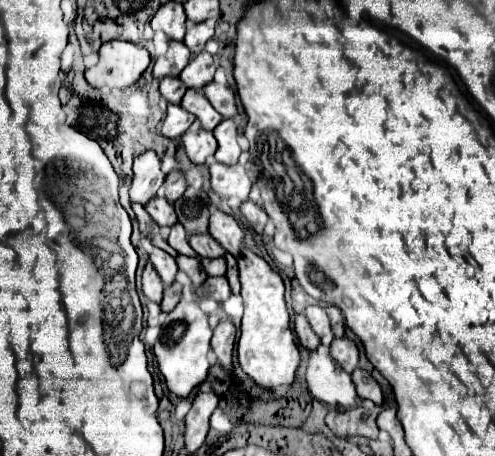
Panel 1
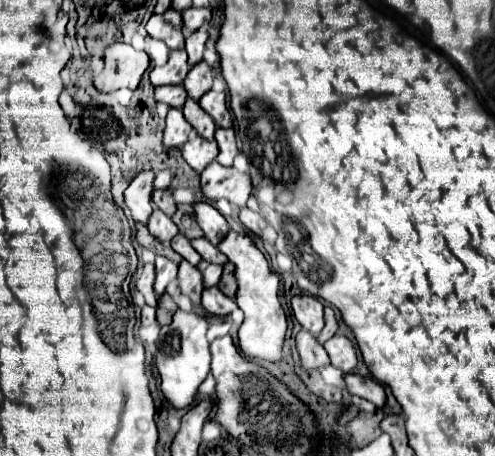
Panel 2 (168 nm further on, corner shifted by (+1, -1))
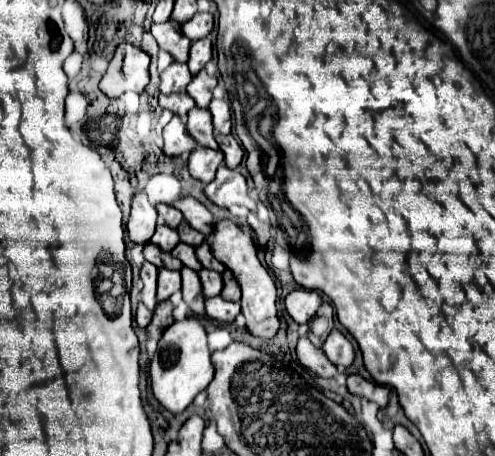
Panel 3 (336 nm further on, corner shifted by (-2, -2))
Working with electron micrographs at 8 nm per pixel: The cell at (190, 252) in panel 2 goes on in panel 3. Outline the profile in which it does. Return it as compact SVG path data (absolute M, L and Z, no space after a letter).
M179 242L171 254L173 254L175 258L179 258L187 268L191 268L191 270L195 270L195 272L199 272L199 270L203 268L201 262L199 262L197 256L195 256L195 248L193 248L193 246L187 246L187 244Z

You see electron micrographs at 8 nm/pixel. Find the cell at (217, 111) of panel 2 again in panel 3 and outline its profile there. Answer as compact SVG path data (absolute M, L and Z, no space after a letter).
M211 100L209 104L209 112L213 116L213 126L217 132L221 134L229 134L231 132L231 126L233 126L233 120L231 120L231 108L229 108L229 102L227 100Z

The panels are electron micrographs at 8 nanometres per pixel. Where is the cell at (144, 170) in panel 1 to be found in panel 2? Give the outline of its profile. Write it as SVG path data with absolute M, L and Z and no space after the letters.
M142 171L136 175L136 179L128 185L124 193L124 201L132 211L132 219L142 225L148 225L148 217L152 215L152 181L154 171Z

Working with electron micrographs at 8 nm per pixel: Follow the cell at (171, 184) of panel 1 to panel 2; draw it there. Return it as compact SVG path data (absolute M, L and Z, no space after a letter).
M154 191L154 193L152 193L152 201L154 201L154 205L156 205L160 211L164 211L168 217L172 217L172 215L176 213L176 203L174 203L174 199L172 199L172 195L170 195L168 191Z

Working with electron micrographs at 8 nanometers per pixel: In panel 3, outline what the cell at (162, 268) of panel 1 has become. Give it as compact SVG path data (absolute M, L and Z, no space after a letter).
M159 270L159 286L157 286L157 300L167 300L173 292L181 288L181 274L175 270Z

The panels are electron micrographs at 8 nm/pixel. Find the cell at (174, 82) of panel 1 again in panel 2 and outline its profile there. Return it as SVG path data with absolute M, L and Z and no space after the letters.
M162 85L162 87L156 87L156 101L162 101L170 107L176 107L176 109L182 109L184 101L186 101L186 91L182 85Z

